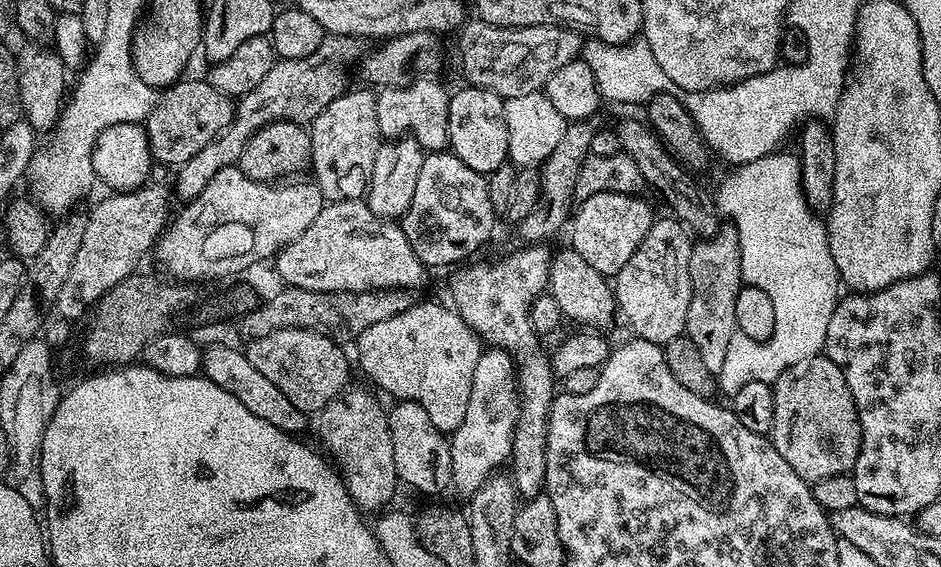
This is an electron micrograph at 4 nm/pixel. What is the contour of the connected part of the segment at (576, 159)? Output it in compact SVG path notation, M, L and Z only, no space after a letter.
M592 118L569 122L566 126L566 134L562 134L558 146L554 146L554 151L546 157L543 164L539 165L540 192L536 196L536 203L533 204L532 210L523 213L522 219L519 221L519 223L521 222L520 236L524 239L521 241L536 242L544 238L540 236L554 235L563 224L565 227L576 195L576 175L582 162L590 154L588 151L590 138L595 134L597 127L597 121Z

